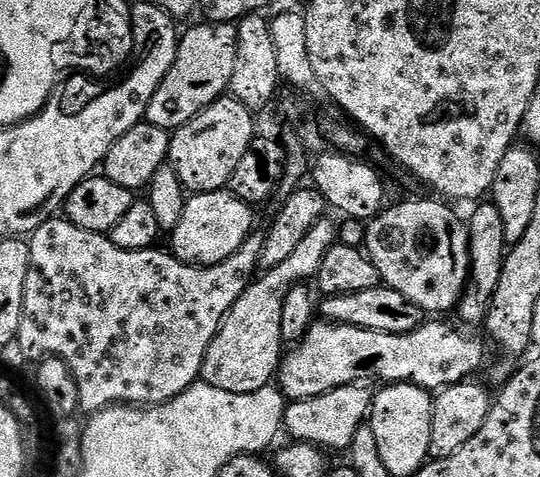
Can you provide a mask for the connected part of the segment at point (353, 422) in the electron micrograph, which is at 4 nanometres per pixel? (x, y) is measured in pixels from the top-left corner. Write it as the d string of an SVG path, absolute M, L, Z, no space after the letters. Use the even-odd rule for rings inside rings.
M364 383L354 385L343 385L329 393L323 393L317 397L311 397L305 401L292 401L284 411L284 429L289 433L291 440L296 443L306 445L318 445L325 451L332 449L351 450L354 435L360 429L361 425L369 420L372 411L373 390L368 390L369 386Z

